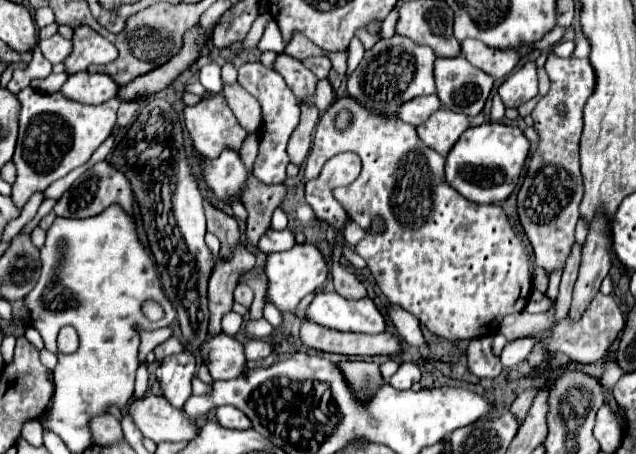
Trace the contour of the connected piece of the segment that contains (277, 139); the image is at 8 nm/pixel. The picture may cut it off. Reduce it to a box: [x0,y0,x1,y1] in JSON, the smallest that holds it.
[239,61,299,185]

